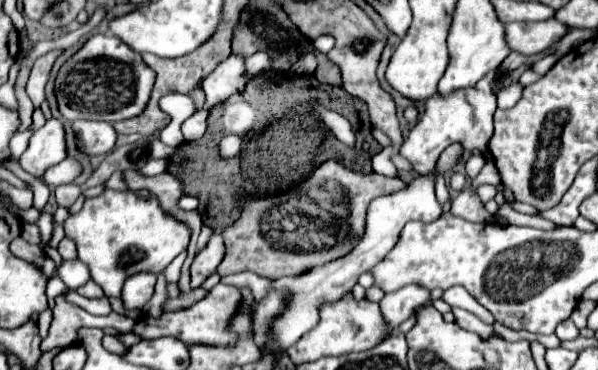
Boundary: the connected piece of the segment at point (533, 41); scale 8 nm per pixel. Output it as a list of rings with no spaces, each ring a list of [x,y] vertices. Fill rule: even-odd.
[[[555,18],[543,22],[513,22],[505,26],[505,42],[511,52],[531,56],[557,44],[567,32],[567,26]]]

